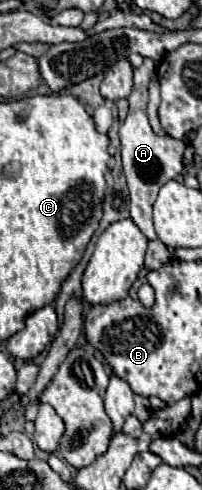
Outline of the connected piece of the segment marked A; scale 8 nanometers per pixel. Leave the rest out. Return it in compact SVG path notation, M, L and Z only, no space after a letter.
M144 59L142 67L134 69L134 87L128 97L130 111L118 131L120 145L122 145L122 167L124 167L124 175L126 175L128 189L130 189L130 215L132 215L132 221L138 225L138 229L148 239L156 239L154 223L152 223L152 203L156 201L160 187L182 173L182 169L184 169L182 159L184 159L184 151L186 151L186 141L172 139L170 135L160 137L152 131L152 127L148 123L148 117L146 117L148 83L150 83L152 75L156 73L156 69L158 69L158 65L152 59Z

